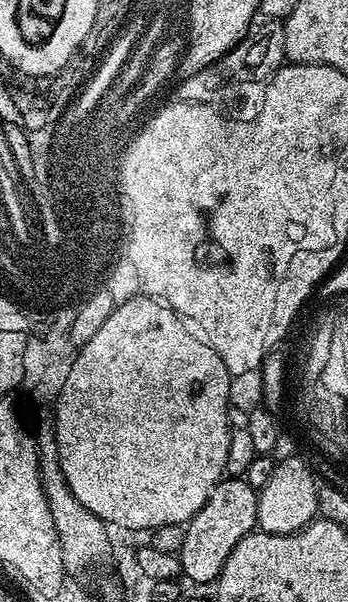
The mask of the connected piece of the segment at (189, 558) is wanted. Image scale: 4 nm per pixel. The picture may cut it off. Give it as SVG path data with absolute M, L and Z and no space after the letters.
M226 477L218 481L216 487L212 487L212 495L208 495L204 507L200 507L194 518L185 524L184 547L176 555L182 564L181 576L198 585L206 585L209 581L210 584L217 582L236 543L255 532L258 524L257 502L258 490L252 488L243 478Z

